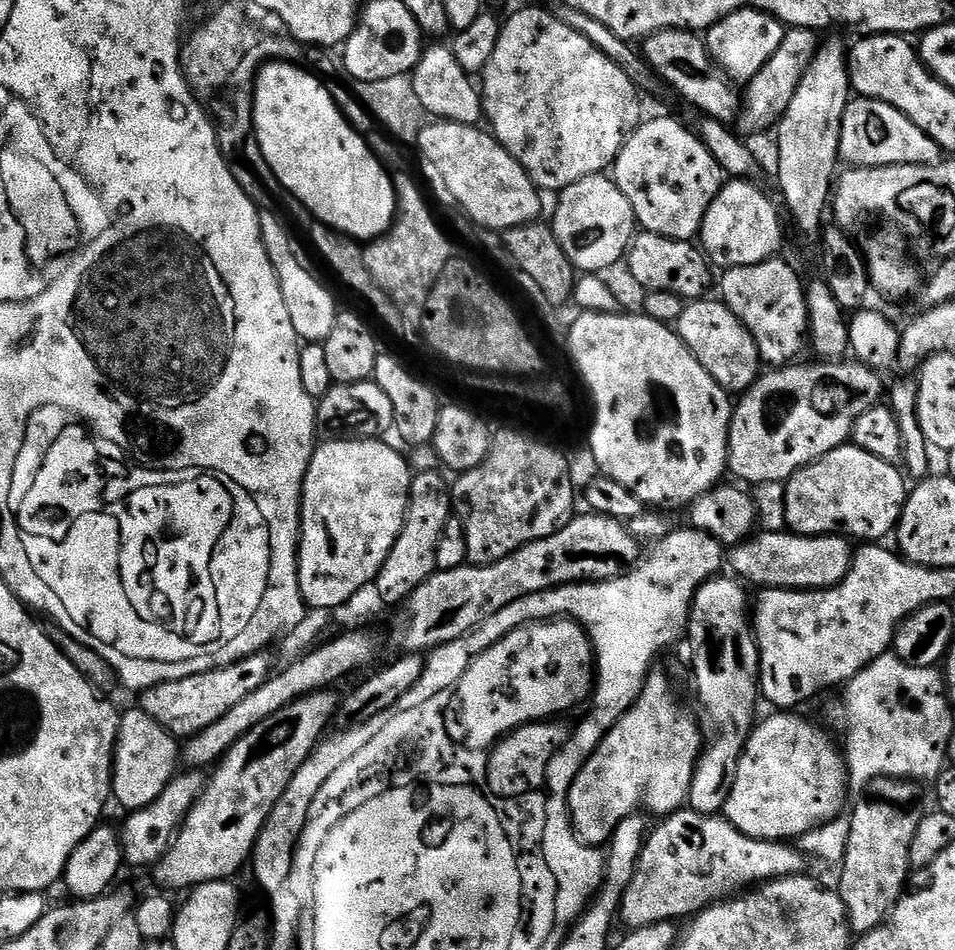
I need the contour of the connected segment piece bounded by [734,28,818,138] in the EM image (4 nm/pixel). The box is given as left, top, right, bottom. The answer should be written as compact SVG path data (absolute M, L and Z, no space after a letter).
M788 28L782 38L782 46L774 50L774 58L754 74L752 80L747 81L742 92L742 107L739 116L734 121L734 128L741 137L756 136L759 132L775 129L780 123L781 116L790 106L790 98L798 90L798 82L806 74L810 62L814 58L818 47L817 33L810 28Z

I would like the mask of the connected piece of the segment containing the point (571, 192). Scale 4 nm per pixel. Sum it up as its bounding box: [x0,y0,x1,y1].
[550,174,638,274]

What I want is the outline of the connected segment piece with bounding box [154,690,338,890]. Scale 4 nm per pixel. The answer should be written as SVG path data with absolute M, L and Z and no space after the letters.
M332 690L313 692L312 695L303 696L290 706L278 710L278 714L266 718L266 722L254 726L254 730L247 732L225 754L223 760L215 765L211 773L213 776L205 783L200 799L192 803L192 809L181 824L176 839L168 848L168 853L155 865L156 880L162 887L191 890L198 884L213 884L216 880L227 881L232 878L237 868L249 863L256 839L260 837L269 814L282 798L293 774L308 761L304 754L315 752L317 744L321 743L325 735L324 727L333 723L338 707L338 696L334 693Z

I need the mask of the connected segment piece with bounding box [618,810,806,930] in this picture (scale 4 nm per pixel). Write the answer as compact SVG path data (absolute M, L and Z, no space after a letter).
M691 810L671 813L651 829L634 878L624 892L618 913L624 919L625 929L635 930L651 924L679 921L679 916L691 918L703 912L709 904L727 901L753 886L779 880L781 876L798 876L805 871L806 856L803 851L792 848L791 843L778 840L755 840L742 834L723 815L703 816Z

